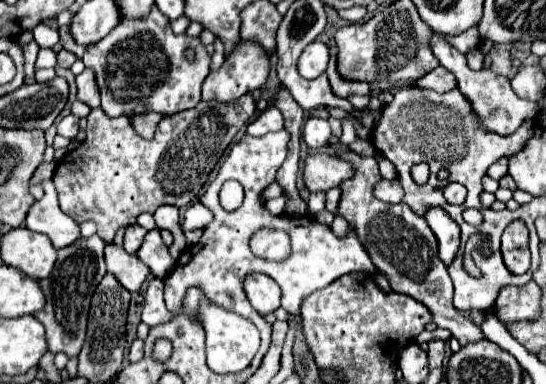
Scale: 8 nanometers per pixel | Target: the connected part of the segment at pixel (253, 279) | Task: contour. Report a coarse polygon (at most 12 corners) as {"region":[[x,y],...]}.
{"region":[[269,275],[245,277],[245,295],[265,315],[279,307],[281,289]]}

